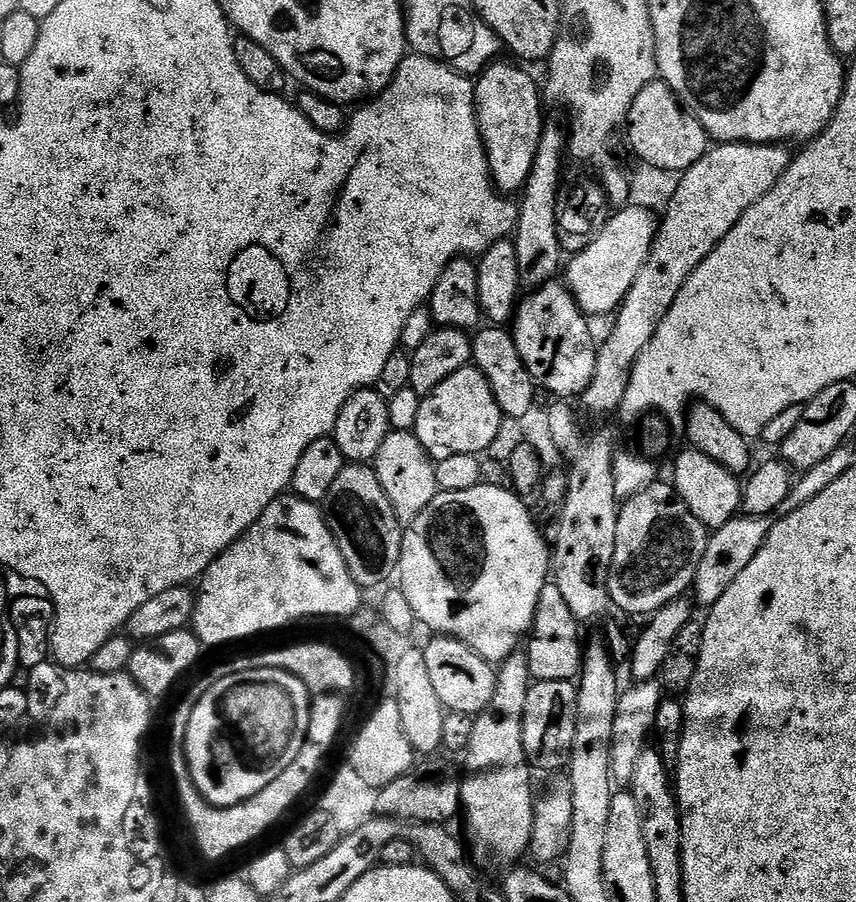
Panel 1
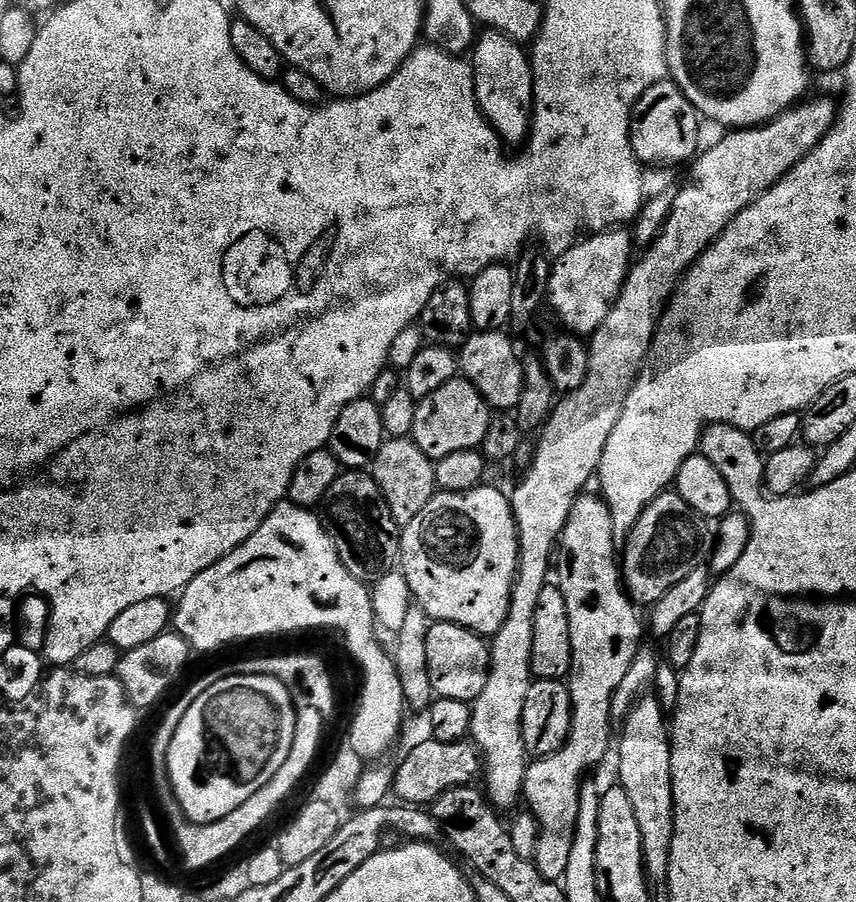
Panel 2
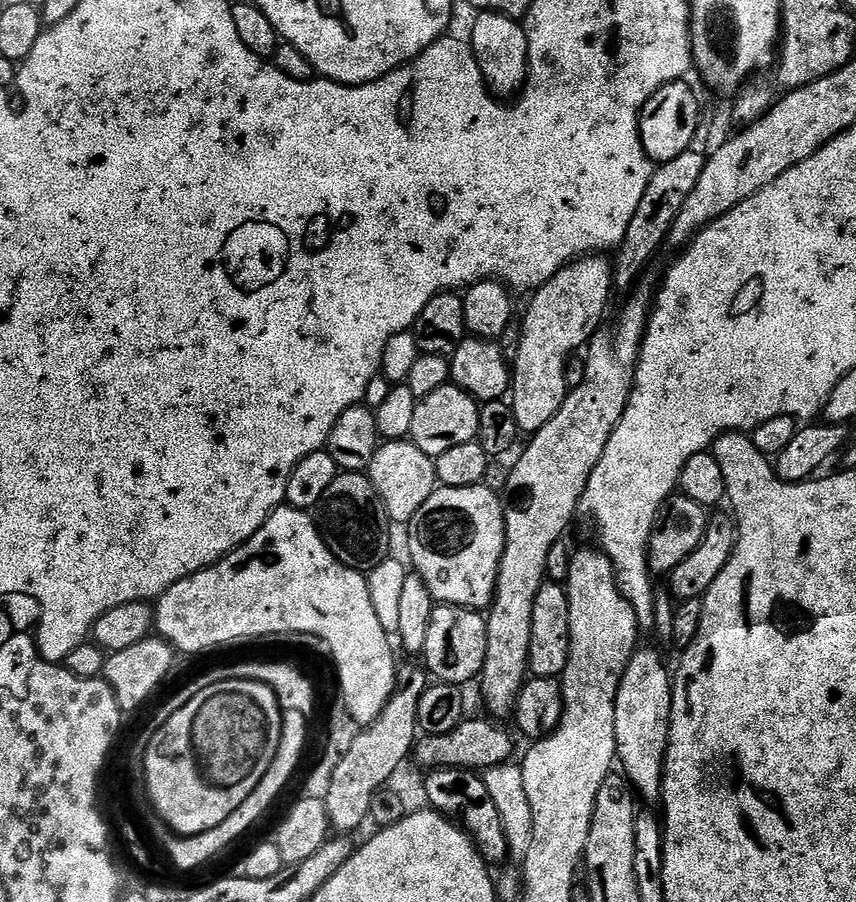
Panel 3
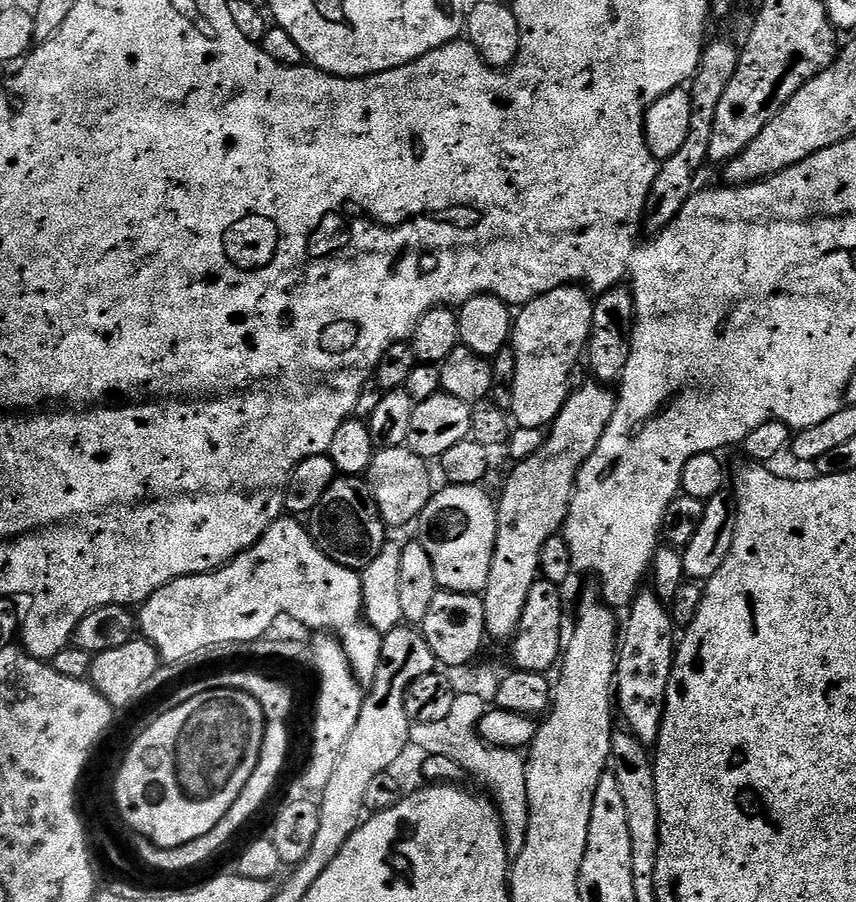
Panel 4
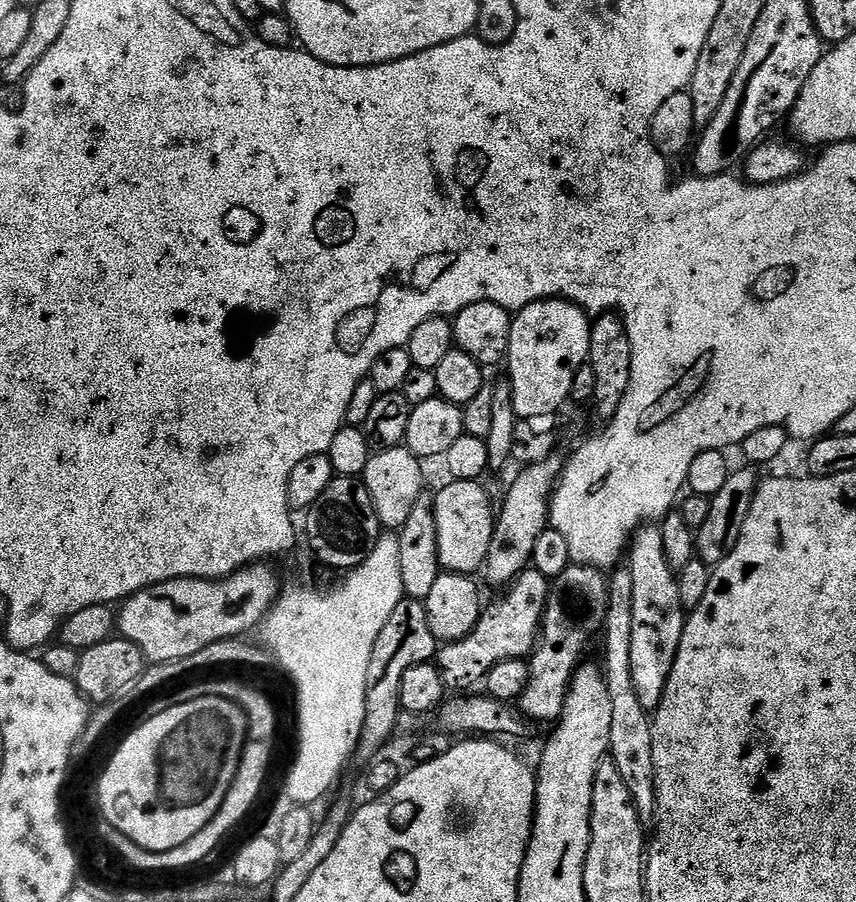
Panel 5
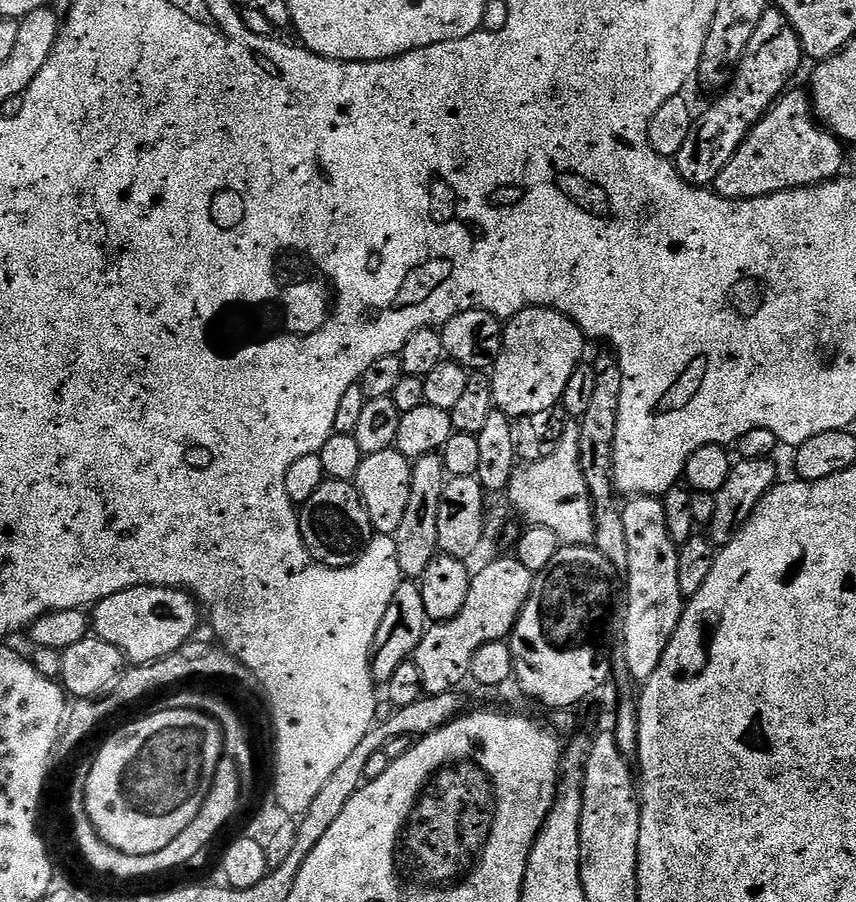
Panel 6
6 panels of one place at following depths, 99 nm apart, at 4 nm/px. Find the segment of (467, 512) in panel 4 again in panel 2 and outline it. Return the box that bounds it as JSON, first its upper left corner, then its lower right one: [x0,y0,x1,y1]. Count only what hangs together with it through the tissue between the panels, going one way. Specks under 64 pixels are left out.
[399,486,520,638]

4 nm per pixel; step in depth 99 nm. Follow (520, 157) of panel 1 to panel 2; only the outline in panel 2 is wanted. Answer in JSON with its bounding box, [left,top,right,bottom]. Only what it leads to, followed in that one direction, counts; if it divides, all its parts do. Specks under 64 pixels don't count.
[470,29,533,145]

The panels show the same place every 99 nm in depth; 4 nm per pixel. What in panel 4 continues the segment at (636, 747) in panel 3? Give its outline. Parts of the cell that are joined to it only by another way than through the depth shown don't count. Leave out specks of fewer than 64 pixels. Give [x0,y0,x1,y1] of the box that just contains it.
[614,590,678,746]

